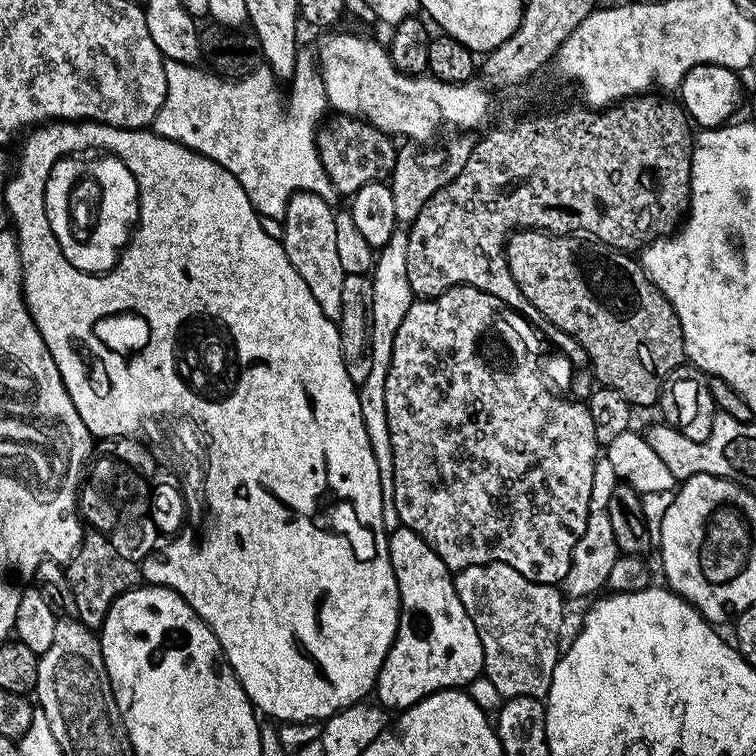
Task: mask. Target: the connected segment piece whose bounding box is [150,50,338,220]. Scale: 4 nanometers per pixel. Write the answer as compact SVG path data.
M304 50L296 53L296 69L290 81L292 89L288 92L288 105L284 105L281 85L275 73L263 67L254 69L249 76L243 78L217 78L211 71L203 72L196 64L183 64L177 60L167 61L164 69L166 98L158 114L152 119L151 131L157 132L162 138L177 140L182 146L230 170L230 174L238 178L242 190L246 190L246 198L250 198L261 216L281 219L295 192L313 192L329 202L337 199L337 190L330 182L316 149L316 133L329 106L324 82L320 77L320 65L313 53L312 56Z

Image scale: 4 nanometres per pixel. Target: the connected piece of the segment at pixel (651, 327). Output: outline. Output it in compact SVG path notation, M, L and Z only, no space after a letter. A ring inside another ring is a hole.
M526 228L513 232L508 238L506 255L514 282L518 282L518 290L522 290L522 294L526 294L526 298L530 302L530 306L534 306L534 310L542 310L544 317L550 322L554 322L554 326L558 326L558 330L570 334L582 346L582 350L586 350L590 372L593 372L600 379L597 381L603 387L610 390L618 390L618 394L622 394L627 398L629 404L633 406L641 404L642 407L648 408L651 404L653 407L659 401L660 392L664 388L665 378L674 369L681 367L685 363L684 335L682 334L682 322L678 322L678 314L674 310L674 306L670 306L670 302L662 294L662 290L658 290L658 286L654 286L654 282L644 272L639 259L633 258L629 253L610 248L608 245L599 243L591 238L580 239L575 235L557 236L551 232L537 232L535 228Z

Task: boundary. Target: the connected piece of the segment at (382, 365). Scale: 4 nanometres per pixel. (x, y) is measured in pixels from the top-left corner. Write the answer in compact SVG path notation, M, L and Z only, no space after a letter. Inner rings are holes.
M397 230L384 248L379 249L374 260L374 267L370 273L374 286L374 306L370 310L372 326L372 365L370 378L359 385L360 405L362 406L362 422L366 422L366 434L372 443L372 453L378 462L378 474L382 486L382 522L385 529L395 530L401 527L398 518L398 506L394 506L394 462L392 461L392 447L390 446L390 430L386 418L386 378L388 367L392 361L392 347L394 334L398 334L398 326L402 326L402 318L406 318L406 310L410 310L414 299L410 290L410 278L406 278L406 242L407 231Z

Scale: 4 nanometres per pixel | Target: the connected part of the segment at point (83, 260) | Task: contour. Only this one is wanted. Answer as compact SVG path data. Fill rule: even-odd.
M102 154L97 157L89 164L88 172L95 178L100 188L100 200L94 226L86 239L76 239L73 230L70 229L70 192L74 186L73 183L78 181L84 172L84 166L79 161L81 160L79 157L61 157L50 168L44 199L51 229L54 230L67 261L75 269L82 270L84 273L103 275L116 267L121 253L131 239L131 230L140 217L140 195L133 172L121 159L111 154Z

